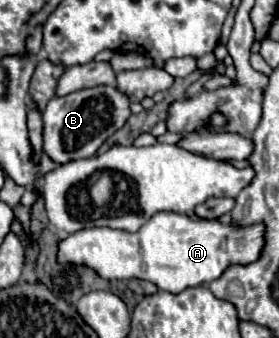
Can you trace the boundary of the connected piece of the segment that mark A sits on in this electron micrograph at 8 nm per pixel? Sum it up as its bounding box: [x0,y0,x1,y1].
[56,212,262,292]

